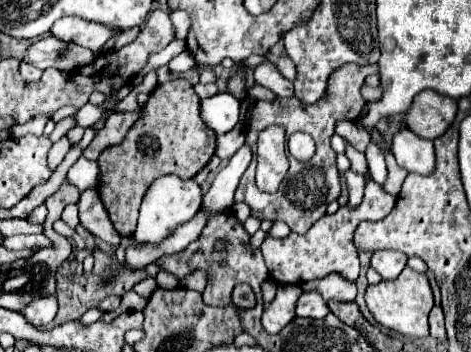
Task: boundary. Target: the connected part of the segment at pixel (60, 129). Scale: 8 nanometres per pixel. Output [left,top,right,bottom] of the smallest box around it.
[49,117,75,141]

